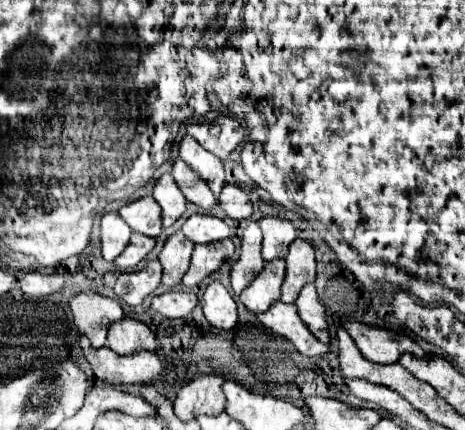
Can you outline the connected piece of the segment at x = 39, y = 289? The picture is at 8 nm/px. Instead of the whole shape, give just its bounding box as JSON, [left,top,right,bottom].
[20,272,64,296]

